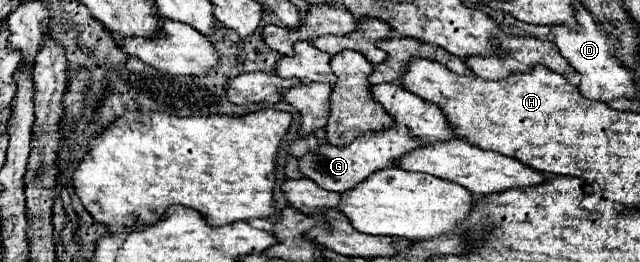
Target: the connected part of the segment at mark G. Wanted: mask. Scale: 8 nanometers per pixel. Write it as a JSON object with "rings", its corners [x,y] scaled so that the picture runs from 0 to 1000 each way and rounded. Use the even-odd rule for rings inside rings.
{"rings":[[[613,313],[584,321],[578,328],[578,359],[588,389],[597,397],[600,427],[613,443],[616,481],[600,504],[572,504],[541,557],[519,557],[509,542],[497,565],[488,565],[472,603],[466,603],[466,649],[478,679],[491,687],[500,718],[516,725],[516,733],[541,733],[544,718],[553,718],[559,695],[572,687],[581,656],[597,649],[603,634],[616,634],[616,618],[628,588],[653,557],[713,527],[709,496],[700,481],[700,458],[684,420],[684,405],[666,382],[656,382],[644,351],[634,351],[625,321],[613,321]]]}

